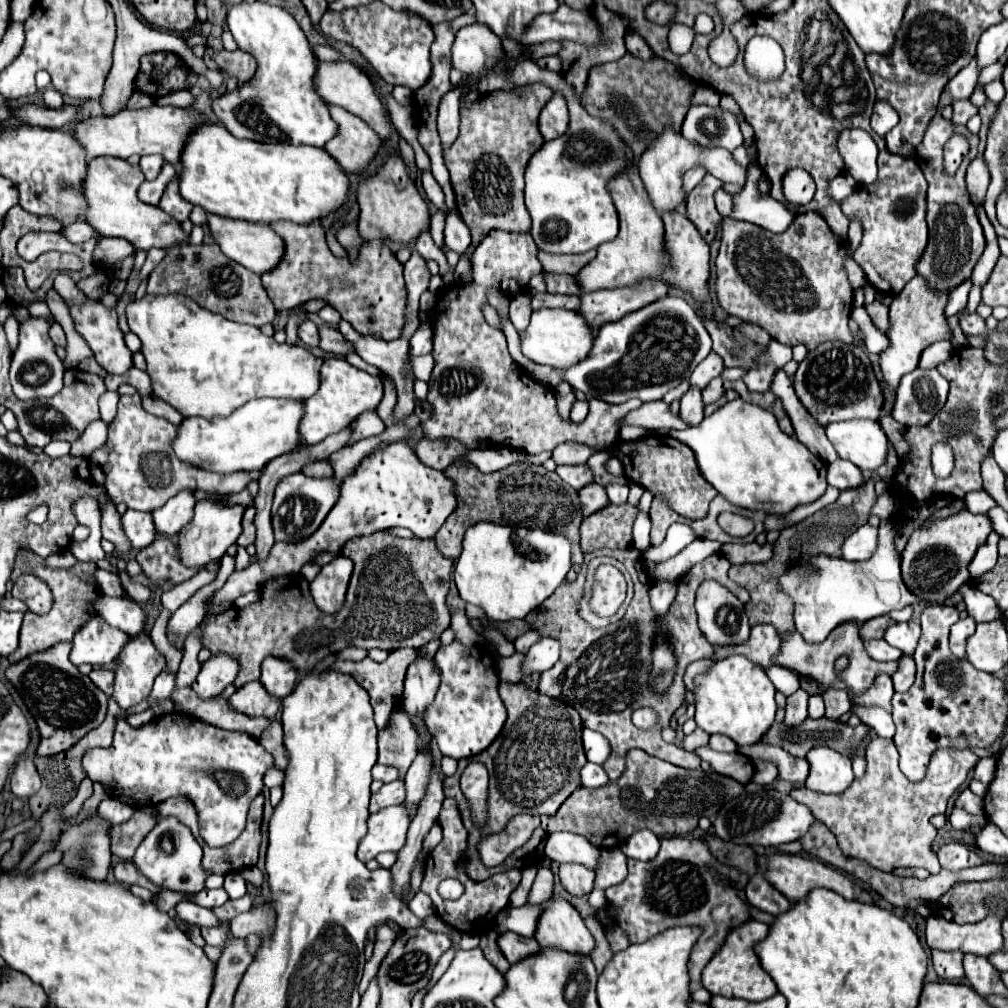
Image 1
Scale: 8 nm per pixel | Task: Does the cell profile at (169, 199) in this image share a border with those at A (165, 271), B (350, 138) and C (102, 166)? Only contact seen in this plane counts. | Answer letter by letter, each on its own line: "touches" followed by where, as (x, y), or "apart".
A: apart
B: apart
C: touches (168, 214)

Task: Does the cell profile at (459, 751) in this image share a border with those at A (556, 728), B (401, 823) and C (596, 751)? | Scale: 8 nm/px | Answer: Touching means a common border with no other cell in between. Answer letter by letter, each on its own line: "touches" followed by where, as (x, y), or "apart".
A: touches (503, 724)
B: apart
C: apart

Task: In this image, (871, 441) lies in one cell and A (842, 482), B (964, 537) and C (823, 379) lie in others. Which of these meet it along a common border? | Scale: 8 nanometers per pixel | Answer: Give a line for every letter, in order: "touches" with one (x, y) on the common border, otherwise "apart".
A: touches (854, 464)
B: apart
C: touches (852, 419)

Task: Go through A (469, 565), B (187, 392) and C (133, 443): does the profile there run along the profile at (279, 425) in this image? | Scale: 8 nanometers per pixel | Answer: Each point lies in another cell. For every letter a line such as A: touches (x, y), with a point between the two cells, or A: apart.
A: apart
B: touches (243, 405)
C: touches (203, 468)

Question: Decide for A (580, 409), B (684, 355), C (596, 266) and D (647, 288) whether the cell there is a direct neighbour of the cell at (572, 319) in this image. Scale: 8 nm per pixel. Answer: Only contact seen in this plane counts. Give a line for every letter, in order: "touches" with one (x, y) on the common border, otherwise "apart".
A: apart
B: touches (552, 365)
C: apart
D: touches (585, 319)

